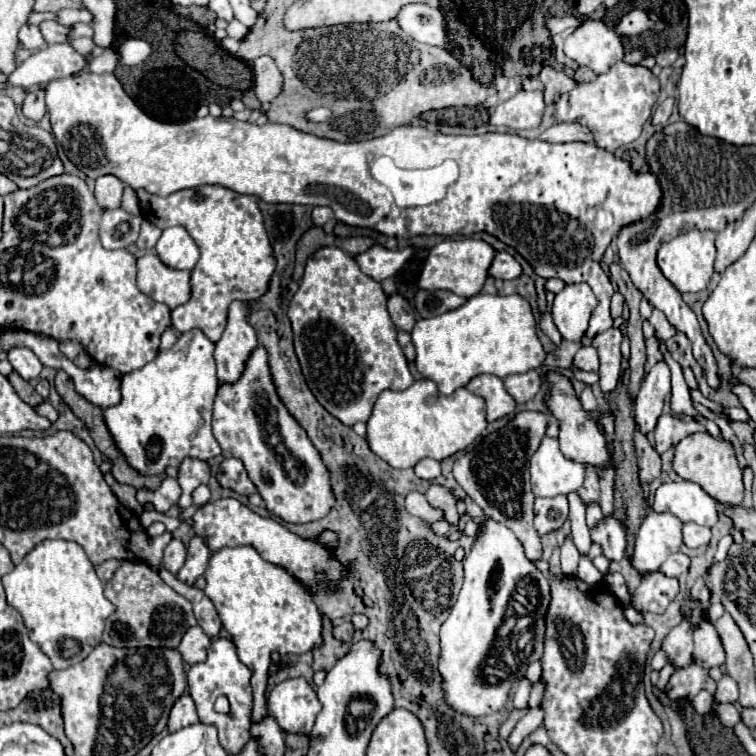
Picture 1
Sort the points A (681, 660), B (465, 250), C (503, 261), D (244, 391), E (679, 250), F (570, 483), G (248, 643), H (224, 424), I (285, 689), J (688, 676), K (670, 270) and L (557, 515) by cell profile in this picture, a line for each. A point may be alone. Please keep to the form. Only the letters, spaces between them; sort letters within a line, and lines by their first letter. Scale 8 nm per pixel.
A
B
C
D H
E K
F
G
I
J
L

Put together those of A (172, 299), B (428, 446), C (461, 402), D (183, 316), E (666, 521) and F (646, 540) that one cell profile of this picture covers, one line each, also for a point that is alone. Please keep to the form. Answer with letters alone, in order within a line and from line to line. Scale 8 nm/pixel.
A
B C
D
E F

